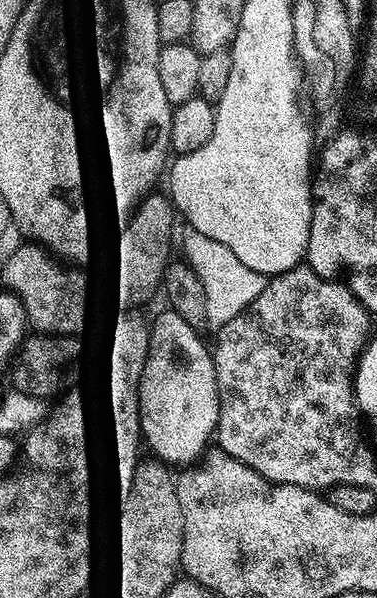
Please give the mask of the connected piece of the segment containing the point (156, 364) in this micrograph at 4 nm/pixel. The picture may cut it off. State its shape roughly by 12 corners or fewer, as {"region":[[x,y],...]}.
{"region":[[173,309],[159,315],[141,407],[162,462],[212,442],[212,348]]}

